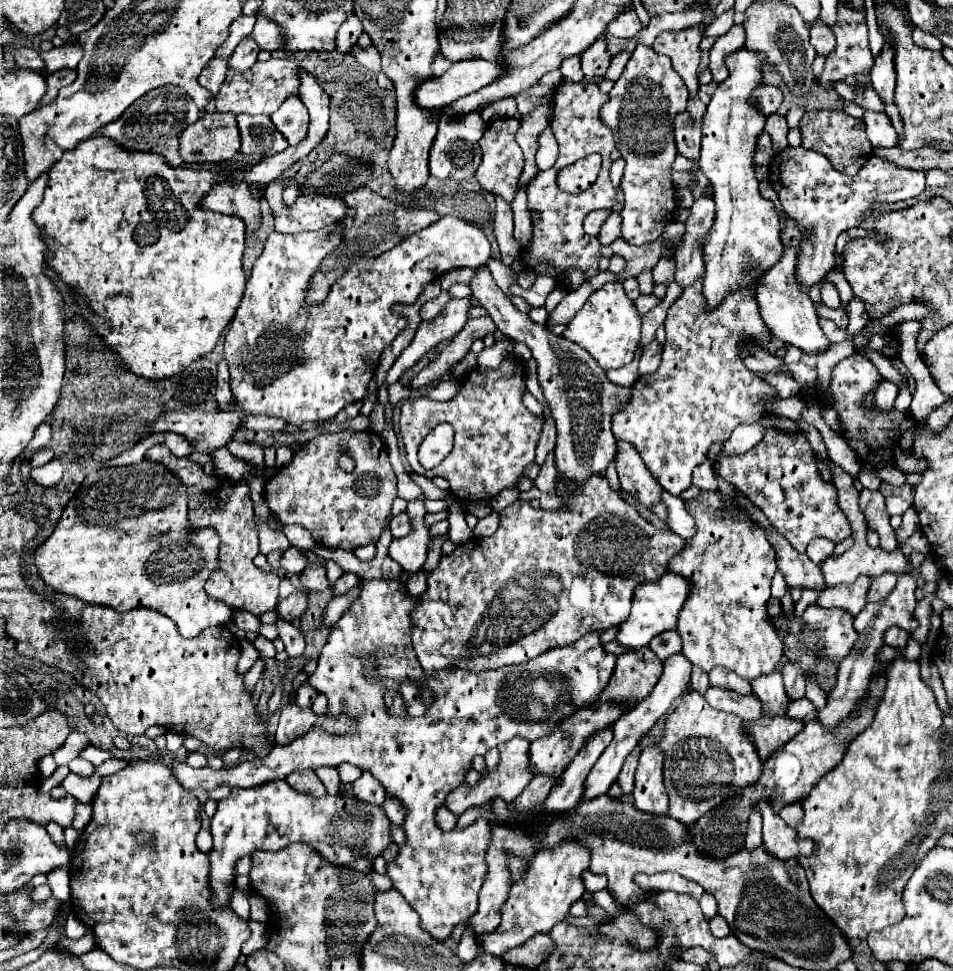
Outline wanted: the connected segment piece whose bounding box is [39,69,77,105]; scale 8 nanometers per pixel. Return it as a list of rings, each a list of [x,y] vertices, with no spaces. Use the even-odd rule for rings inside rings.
[[[61,69],[61,71],[55,71],[53,75],[49,75],[49,77],[47,77],[47,93],[45,93],[45,99],[41,99],[39,105],[51,103],[51,101],[57,97],[59,89],[61,89],[63,85],[71,85],[75,79],[77,79],[75,69]]]

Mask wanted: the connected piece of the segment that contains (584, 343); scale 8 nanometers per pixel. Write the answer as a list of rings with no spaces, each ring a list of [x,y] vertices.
[[[619,281],[605,283],[571,319],[563,337],[581,345],[603,369],[617,369],[635,359],[635,351],[641,339],[641,315],[635,301],[625,295],[625,289]]]

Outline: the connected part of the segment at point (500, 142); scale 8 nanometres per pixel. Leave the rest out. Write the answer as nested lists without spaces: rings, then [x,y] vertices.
[[[501,117],[501,119],[493,119],[487,123],[485,135],[481,139],[481,151],[483,151],[483,161],[477,169],[477,181],[481,185],[483,191],[491,193],[491,195],[501,195],[507,203],[513,201],[515,191],[517,191],[517,179],[521,175],[523,169],[523,153],[521,147],[515,141],[515,135],[519,131],[519,119],[515,117]]]

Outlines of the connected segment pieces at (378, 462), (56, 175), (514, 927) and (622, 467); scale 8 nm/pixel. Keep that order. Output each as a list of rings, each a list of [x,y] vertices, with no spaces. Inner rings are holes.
[[[345,429],[339,433],[323,433],[315,439],[303,443],[293,451],[293,461],[281,469],[277,469],[275,477],[265,483],[265,499],[269,509],[277,515],[281,525],[299,523],[309,529],[315,541],[327,549],[345,549],[355,551],[357,547],[377,543],[383,529],[389,527],[391,503],[397,497],[397,477],[391,469],[391,461],[387,455],[387,445],[373,431],[353,431]],[[349,455],[355,461],[355,469],[345,473],[339,467],[339,457]]]
[[[301,69],[301,91],[299,91],[299,99],[303,101],[303,105],[309,109],[311,115],[311,123],[309,123],[309,135],[295,147],[287,147],[285,151],[273,155],[273,157],[265,157],[263,161],[259,161],[257,165],[249,167],[249,169],[233,169],[233,171],[217,171],[217,169],[189,169],[189,167],[171,167],[165,157],[161,153],[155,151],[143,151],[143,153],[133,153],[133,151],[125,151],[125,147],[117,147],[117,143],[113,143],[113,139],[103,139],[99,135],[89,137],[87,141],[81,141],[75,149],[63,151],[63,157],[51,165],[51,173],[49,173],[49,181],[45,187],[45,197],[43,203],[37,207],[37,211],[33,211],[35,223],[41,227],[41,231],[45,233],[43,239],[47,243],[45,249],[45,259],[49,263],[49,267],[53,267],[59,277],[63,281],[67,281],[71,285],[71,289],[77,295],[77,301],[81,303],[81,311],[85,315],[85,319],[97,329],[97,333],[103,337],[103,341],[109,345],[111,351],[117,351],[121,361],[125,363],[125,367],[141,377],[149,377],[149,379],[161,379],[161,377],[173,377],[177,373],[181,373],[191,361],[209,355],[213,351],[213,347],[217,345],[217,339],[221,337],[223,329],[231,323],[243,291],[245,291],[245,271],[243,271],[243,253],[245,253],[245,223],[239,217],[233,215],[223,215],[223,213],[213,213],[205,207],[201,207],[203,197],[213,189],[213,185],[223,183],[223,181],[247,181],[249,185],[253,183],[271,183],[275,179],[279,179],[283,175],[285,169],[289,169],[295,161],[303,159],[305,155],[309,155],[317,143],[325,137],[325,133],[329,131],[329,95],[317,85],[315,77],[307,71]]]
[[[565,839],[557,847],[541,849],[529,863],[529,871],[521,883],[511,887],[509,899],[501,907],[501,925],[489,935],[481,935],[481,953],[503,955],[505,951],[525,943],[537,933],[549,933],[555,923],[563,921],[571,903],[581,899],[585,885],[581,883],[583,871],[589,867],[589,851],[577,839]]]
[[[617,441],[617,455],[615,465],[621,481],[621,489],[629,493],[637,503],[651,509],[655,503],[661,501],[663,487],[653,479],[649,469],[645,467],[643,459],[635,451],[635,447],[627,441]]]

